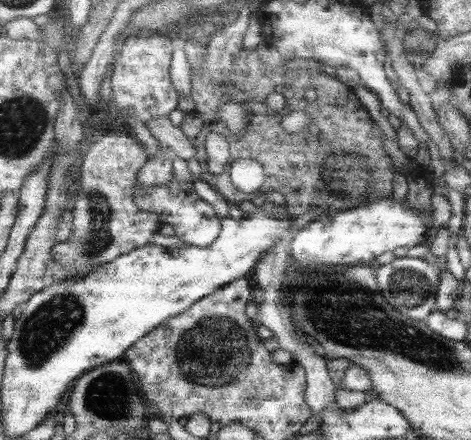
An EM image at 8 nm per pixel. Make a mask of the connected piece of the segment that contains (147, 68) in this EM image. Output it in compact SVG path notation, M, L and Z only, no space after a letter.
M153 34L131 35L120 43L119 60L115 62L112 75L112 99L123 115L127 111L136 119L146 123L153 116L169 116L179 103L178 92L169 79L171 63L171 41L167 37Z

